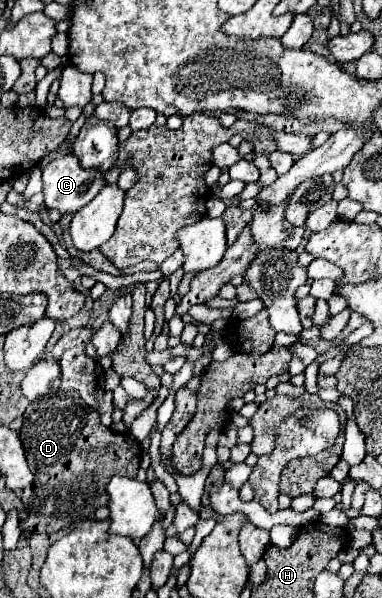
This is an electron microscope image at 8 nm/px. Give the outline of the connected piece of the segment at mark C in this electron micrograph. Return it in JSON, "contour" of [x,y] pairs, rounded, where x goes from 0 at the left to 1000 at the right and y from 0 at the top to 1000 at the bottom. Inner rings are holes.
{"contour":[[[191,258],[160,261],[113,281],[118,344],[154,355],[202,355],[275,311],[259,284],[217,284]]]}

